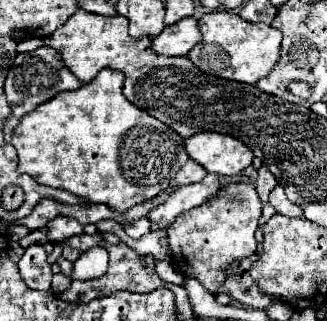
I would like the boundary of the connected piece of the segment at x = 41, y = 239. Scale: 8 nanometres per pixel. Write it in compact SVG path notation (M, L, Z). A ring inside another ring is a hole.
M41 230L31 231L28 235L23 237L19 241L19 244L23 248L27 248L31 244L34 244L34 243L37 243L37 242L39 242L40 244L43 244L43 246L46 248L47 251L50 251L50 249L51 249L51 253L52 253L52 251L53 251L53 244L51 243L51 247L50 247L50 242L47 241L47 237L46 237L45 232L43 232Z

